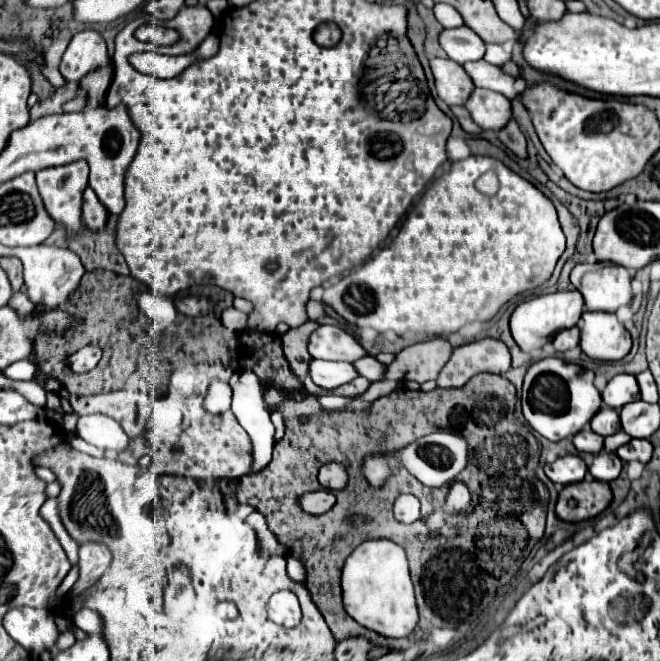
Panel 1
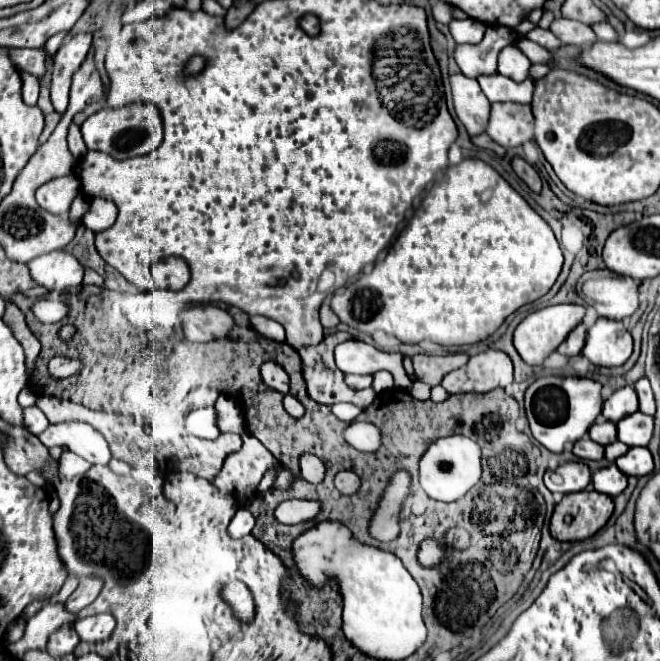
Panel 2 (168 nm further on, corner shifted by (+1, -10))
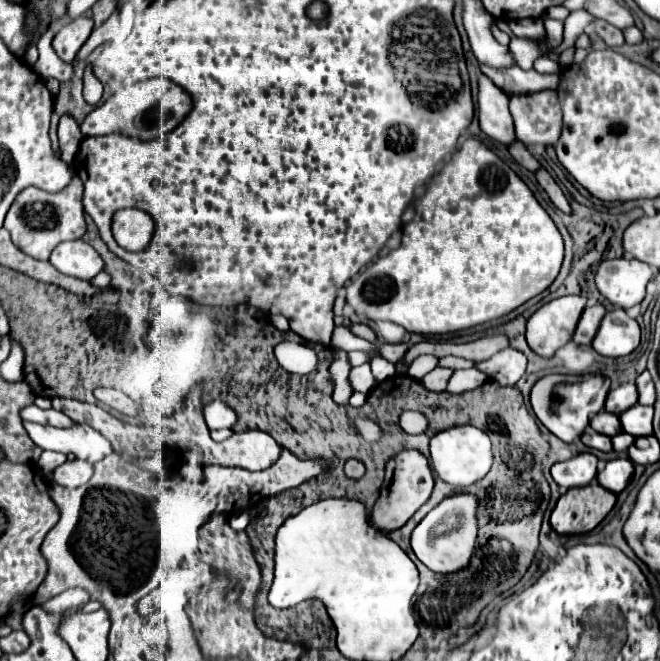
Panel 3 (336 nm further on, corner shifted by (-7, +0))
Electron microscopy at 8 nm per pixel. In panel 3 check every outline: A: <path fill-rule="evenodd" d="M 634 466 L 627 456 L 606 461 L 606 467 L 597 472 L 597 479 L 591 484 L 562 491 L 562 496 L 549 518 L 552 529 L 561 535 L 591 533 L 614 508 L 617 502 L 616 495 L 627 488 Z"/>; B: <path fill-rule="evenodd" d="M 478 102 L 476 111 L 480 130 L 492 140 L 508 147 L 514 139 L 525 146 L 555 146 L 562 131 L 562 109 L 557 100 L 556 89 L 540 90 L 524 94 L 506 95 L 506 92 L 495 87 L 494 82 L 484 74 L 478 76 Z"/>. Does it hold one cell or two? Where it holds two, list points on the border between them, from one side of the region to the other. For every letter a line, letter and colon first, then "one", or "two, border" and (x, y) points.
A: two, border (596, 479), (603, 487), (616, 494)
B: two, border (509, 96), (508, 111), (512, 118), (515, 138)

